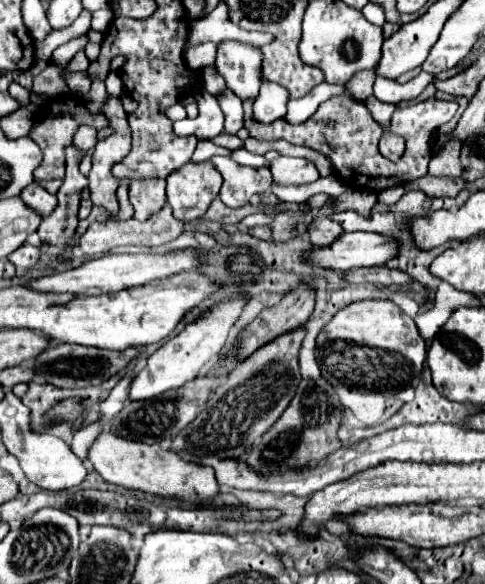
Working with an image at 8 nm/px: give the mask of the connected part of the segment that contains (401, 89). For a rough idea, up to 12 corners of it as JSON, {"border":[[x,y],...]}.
{"border":[[420,72],[410,82],[376,76],[374,96],[382,102],[412,100],[434,76]]}

